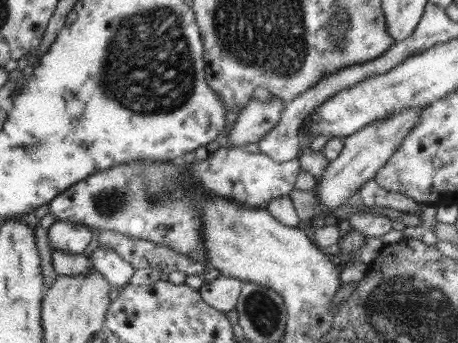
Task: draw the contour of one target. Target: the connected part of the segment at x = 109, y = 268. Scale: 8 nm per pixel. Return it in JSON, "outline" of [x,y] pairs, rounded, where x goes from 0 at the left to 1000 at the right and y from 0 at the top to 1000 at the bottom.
{"outline":[[[221,717],[203,729],[194,758],[201,764],[205,784],[212,787],[216,799],[223,799],[242,834],[271,837],[273,828],[279,831],[284,825],[284,810],[297,790],[290,773],[279,767],[258,735],[234,723],[227,726]]]}

